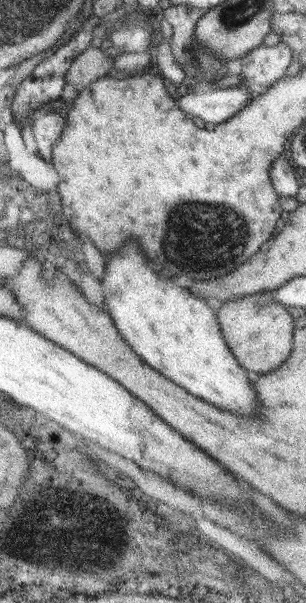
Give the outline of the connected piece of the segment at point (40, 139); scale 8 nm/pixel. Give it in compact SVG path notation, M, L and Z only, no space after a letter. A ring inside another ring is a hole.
M49 109L44 112L36 111L31 116L30 124L28 136L36 141L37 155L44 162L51 162L52 147L60 139L62 127L65 125L64 116Z

